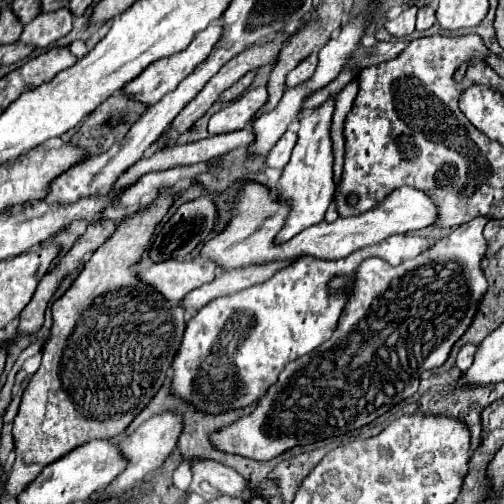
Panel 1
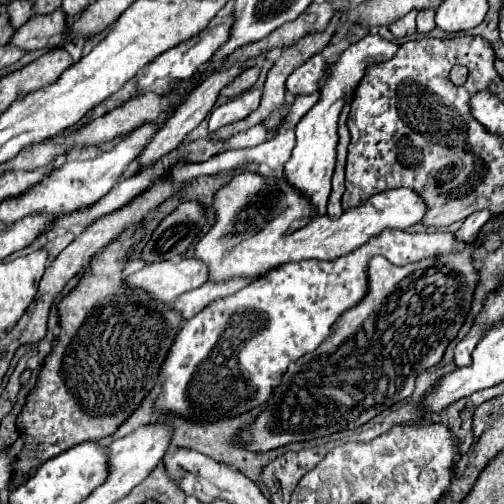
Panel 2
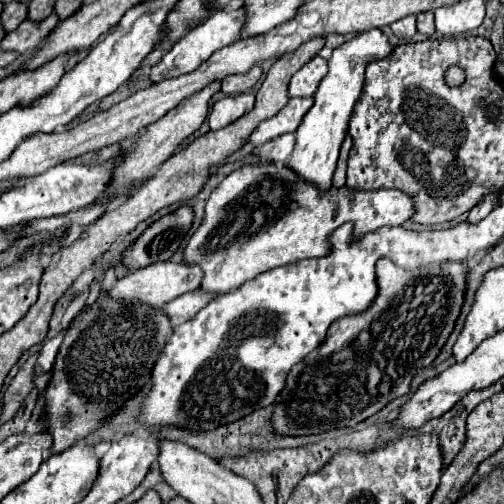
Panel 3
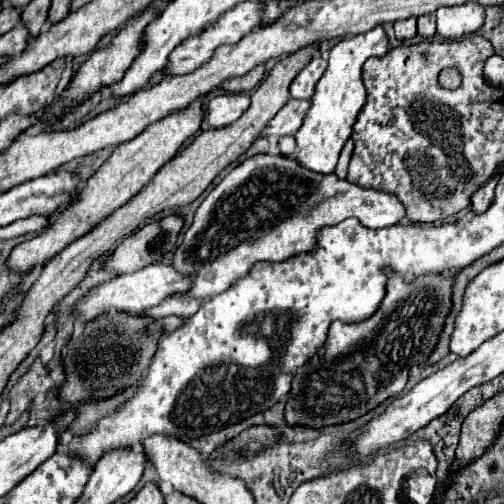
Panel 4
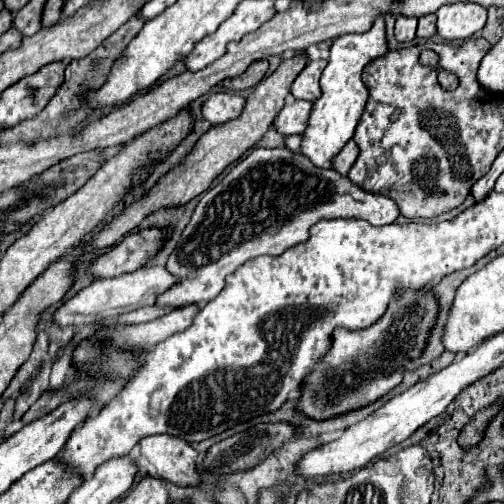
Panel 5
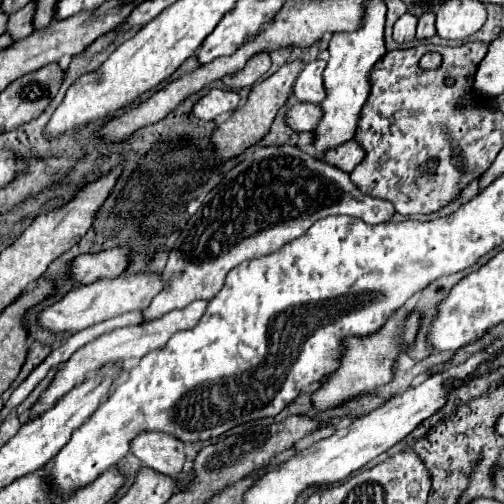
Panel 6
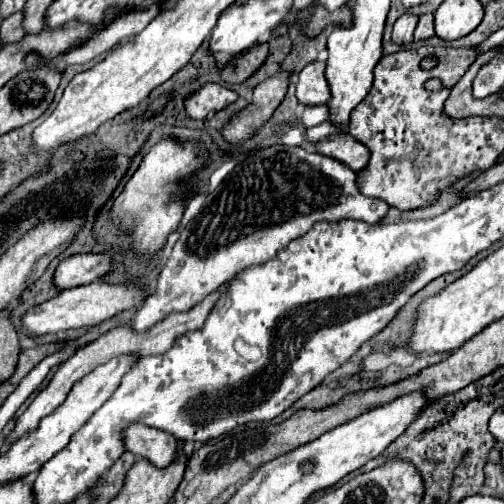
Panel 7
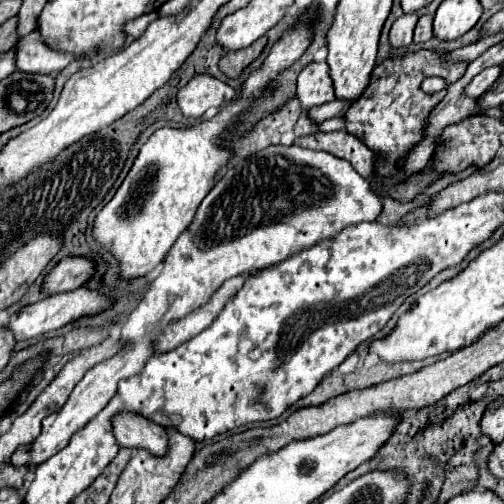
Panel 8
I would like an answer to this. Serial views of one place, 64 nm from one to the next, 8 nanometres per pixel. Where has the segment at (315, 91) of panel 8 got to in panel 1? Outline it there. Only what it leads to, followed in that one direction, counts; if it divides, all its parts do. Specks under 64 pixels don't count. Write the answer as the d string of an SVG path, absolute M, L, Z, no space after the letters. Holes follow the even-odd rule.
M312 52L308 58L304 58L304 60L302 60L302 62L288 74L288 78L286 78L286 86L288 86L288 88L294 88L294 86L306 82L306 80L314 74L316 64L318 64L318 52Z

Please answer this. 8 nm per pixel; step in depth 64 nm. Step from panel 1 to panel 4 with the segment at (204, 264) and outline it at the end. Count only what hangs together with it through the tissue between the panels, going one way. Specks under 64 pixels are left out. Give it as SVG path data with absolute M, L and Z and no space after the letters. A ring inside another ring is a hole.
M150 264L138 272L132 274L122 274L110 282L104 282L100 286L96 286L88 298L80 300L76 304L76 314L84 318L84 322L96 318L98 314L110 312L110 310L124 310L124 312L144 312L148 308L158 306L162 300L180 294L180 292L188 292L188 288L192 286L192 276L184 276L180 272L176 272L176 268L170 268L168 264Z

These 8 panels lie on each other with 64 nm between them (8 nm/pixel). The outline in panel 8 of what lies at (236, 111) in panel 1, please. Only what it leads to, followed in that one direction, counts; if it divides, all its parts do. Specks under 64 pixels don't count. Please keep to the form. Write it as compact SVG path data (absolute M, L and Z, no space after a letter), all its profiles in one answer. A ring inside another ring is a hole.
M200 74L178 92L178 106L184 116L200 118L208 108L220 108L224 102L230 102L234 94L236 90L232 86L208 74Z

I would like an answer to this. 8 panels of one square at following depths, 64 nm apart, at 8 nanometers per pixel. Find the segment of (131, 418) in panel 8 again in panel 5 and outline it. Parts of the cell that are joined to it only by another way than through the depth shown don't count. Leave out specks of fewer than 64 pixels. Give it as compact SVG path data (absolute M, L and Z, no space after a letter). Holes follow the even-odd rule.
M156 434L140 440L142 456L158 470L162 480L168 480L176 486L200 486L200 472L196 468L198 452L186 444L186 440Z

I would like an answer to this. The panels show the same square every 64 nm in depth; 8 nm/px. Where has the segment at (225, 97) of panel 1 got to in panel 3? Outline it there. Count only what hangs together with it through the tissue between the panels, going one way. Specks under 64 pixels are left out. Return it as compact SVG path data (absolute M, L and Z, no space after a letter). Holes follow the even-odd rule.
M252 66L246 74L234 74L234 76L228 76L222 80L222 92L224 94L242 94L242 92L248 92L254 88L254 84L260 80L262 76L262 70L258 66Z

